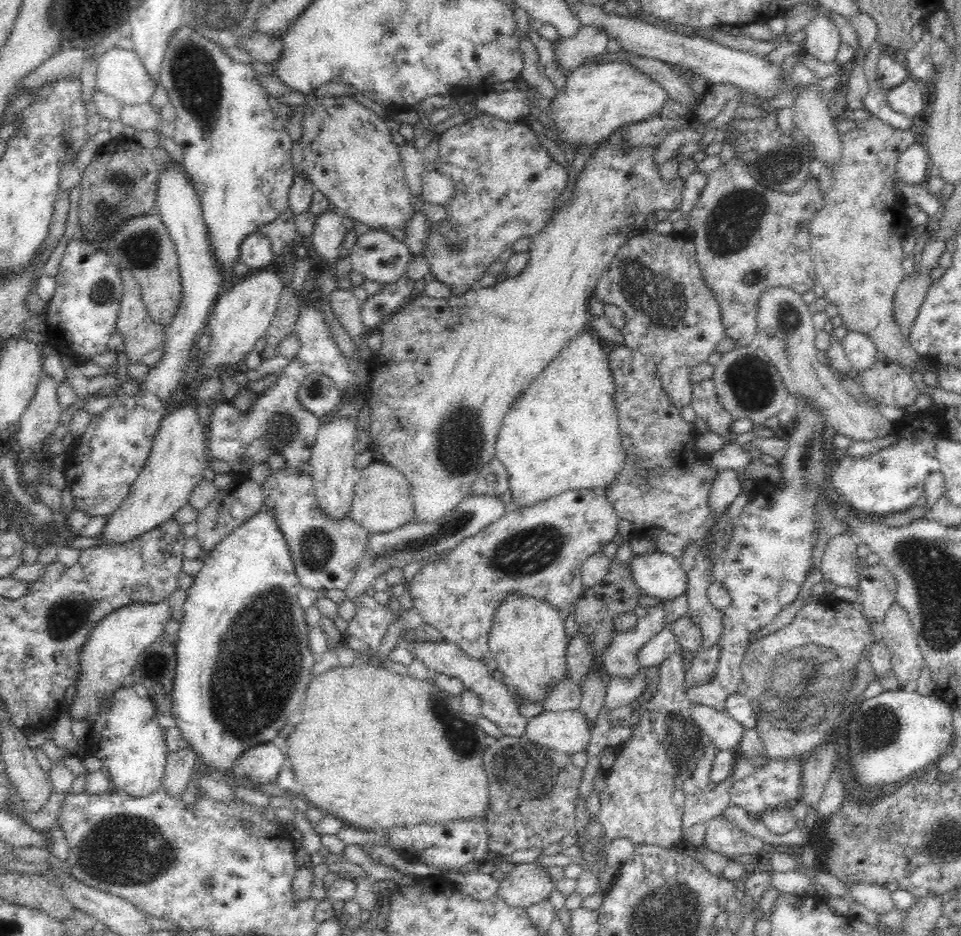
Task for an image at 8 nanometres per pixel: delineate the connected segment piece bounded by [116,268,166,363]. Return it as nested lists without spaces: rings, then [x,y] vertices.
[[[124,268],[119,270],[123,282],[123,296],[121,298],[120,310],[116,320],[116,332],[119,332],[124,340],[123,352],[126,353],[127,363],[141,362],[143,356],[154,349],[163,347],[166,326],[156,324],[148,314],[141,297],[141,288],[136,279]]]

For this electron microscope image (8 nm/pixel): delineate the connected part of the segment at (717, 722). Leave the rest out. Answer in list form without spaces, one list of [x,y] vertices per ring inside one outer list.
[[[694,704],[690,706],[691,717],[718,749],[733,749],[737,751],[738,742],[742,740],[746,729],[730,717],[725,710]]]

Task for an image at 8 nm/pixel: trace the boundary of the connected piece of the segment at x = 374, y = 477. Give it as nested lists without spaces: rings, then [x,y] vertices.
[[[373,462],[360,471],[361,480],[356,483],[349,518],[368,533],[390,532],[414,519],[412,488],[408,480],[396,469],[382,462]]]

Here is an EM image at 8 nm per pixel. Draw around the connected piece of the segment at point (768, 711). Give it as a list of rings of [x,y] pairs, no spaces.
[[[838,598],[821,599],[818,602],[811,602],[804,605],[795,615],[790,624],[778,629],[776,632],[768,634],[767,636],[752,640],[751,644],[747,646],[746,652],[743,656],[741,669],[743,671],[743,680],[747,683],[746,695],[752,701],[752,707],[756,712],[756,726],[755,731],[762,739],[766,755],[772,758],[798,758],[800,759],[805,752],[811,752],[815,747],[820,746],[826,739],[829,738],[830,725],[842,714],[840,710],[841,702],[844,702],[844,697],[849,690],[852,690],[852,683],[855,676],[855,664],[859,660],[859,656],[864,649],[870,648],[872,644],[872,629],[868,625],[869,622],[864,618],[862,613],[862,605],[860,602],[846,602]]]

